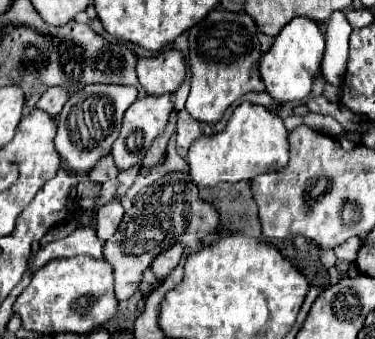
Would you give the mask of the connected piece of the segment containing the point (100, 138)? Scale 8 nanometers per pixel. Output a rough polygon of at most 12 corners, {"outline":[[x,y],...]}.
{"outline":[[86,85],[58,115],[56,151],[88,175],[136,101],[128,85]]}

